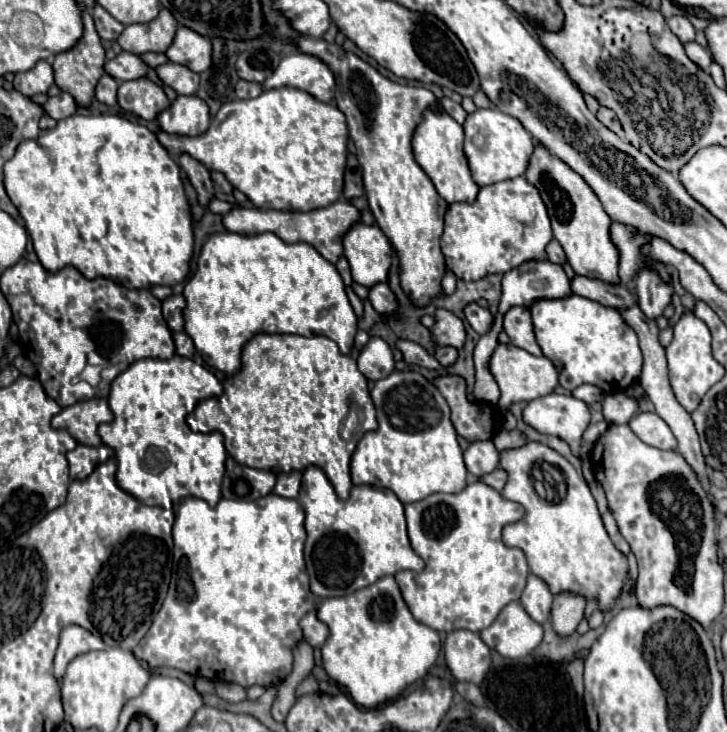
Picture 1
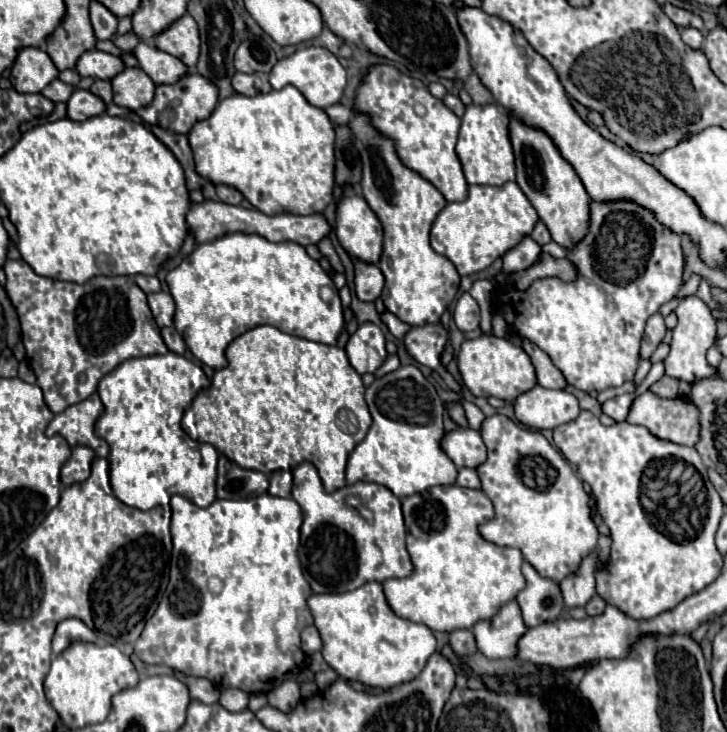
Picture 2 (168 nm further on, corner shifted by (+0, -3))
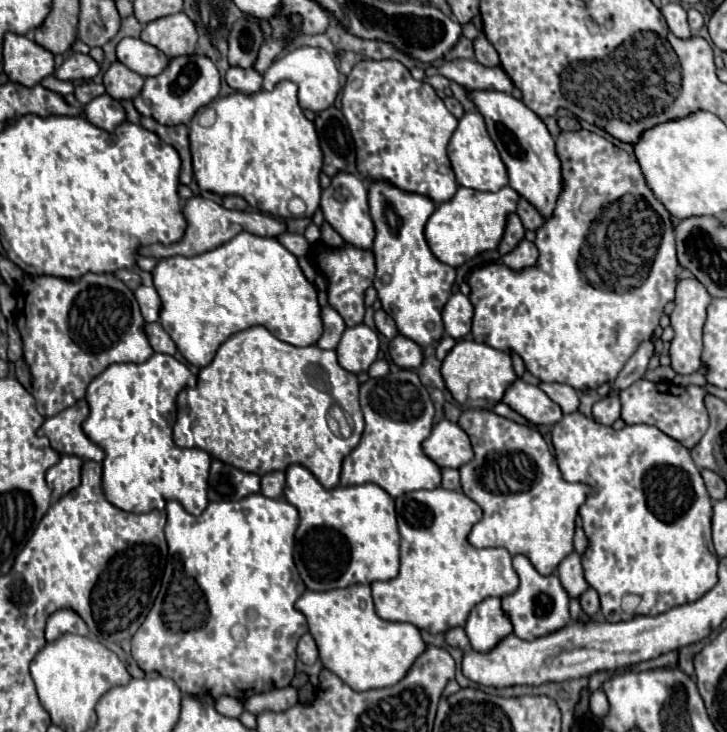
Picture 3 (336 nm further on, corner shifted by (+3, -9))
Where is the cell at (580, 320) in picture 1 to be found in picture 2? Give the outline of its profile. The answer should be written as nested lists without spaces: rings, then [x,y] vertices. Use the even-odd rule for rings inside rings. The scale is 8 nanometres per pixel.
[[[590,203],[592,219],[588,235],[568,253],[568,259],[578,267],[578,279],[564,283],[560,279],[538,279],[530,289],[504,293],[498,299],[500,311],[506,323],[536,343],[548,353],[552,363],[562,373],[564,381],[580,391],[604,391],[608,387],[620,387],[630,381],[640,363],[640,343],[644,325],[660,305],[672,301],[682,289],[684,259],[680,249],[680,237],[668,235],[650,211],[636,207],[636,203]]]

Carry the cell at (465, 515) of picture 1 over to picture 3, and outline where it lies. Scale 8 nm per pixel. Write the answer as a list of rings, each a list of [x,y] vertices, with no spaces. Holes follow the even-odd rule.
[[[443,487],[431,491],[411,491],[395,499],[397,523],[401,533],[401,567],[399,575],[391,581],[373,581],[373,603],[375,611],[385,621],[407,621],[417,629],[429,633],[445,633],[453,627],[463,627],[473,605],[485,597],[503,597],[513,593],[519,585],[519,577],[511,565],[511,555],[507,549],[475,549],[469,545],[467,535],[481,519],[481,507],[465,497],[461,491],[449,491]]]

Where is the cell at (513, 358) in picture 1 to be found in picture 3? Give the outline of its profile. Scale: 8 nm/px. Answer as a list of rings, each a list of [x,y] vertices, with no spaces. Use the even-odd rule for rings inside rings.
[[[469,339],[457,341],[457,345],[447,353],[447,357],[443,359],[443,365],[441,365],[441,375],[443,375],[445,387],[449,389],[453,399],[459,405],[471,407],[471,409],[495,407],[501,401],[505,389],[517,379],[511,357],[505,351],[499,351],[489,345],[469,341]]]

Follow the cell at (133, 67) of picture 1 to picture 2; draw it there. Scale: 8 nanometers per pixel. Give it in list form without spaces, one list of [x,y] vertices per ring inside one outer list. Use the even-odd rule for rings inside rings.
[[[86,51],[78,63],[76,69],[82,77],[92,77],[92,79],[114,79],[118,73],[122,73],[126,67],[120,57],[104,53],[104,51]]]

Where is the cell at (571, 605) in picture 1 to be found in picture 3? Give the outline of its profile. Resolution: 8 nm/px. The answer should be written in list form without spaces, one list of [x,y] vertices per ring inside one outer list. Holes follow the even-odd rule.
[[[577,551],[569,553],[557,567],[557,575],[563,583],[563,587],[567,589],[567,593],[571,597],[579,597],[587,587],[589,583],[585,581],[585,575],[583,575],[583,567],[581,567],[581,557]]]

